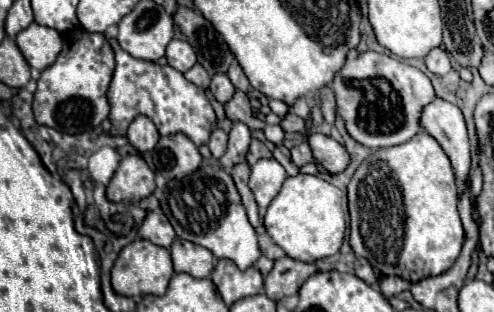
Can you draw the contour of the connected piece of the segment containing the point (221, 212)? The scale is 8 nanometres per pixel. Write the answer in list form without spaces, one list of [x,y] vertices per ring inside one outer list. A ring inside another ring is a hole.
[[[204,162],[196,172],[184,178],[168,180],[160,198],[160,208],[178,238],[208,248],[216,258],[228,258],[238,268],[248,268],[262,256],[256,230],[248,222],[234,180],[224,168],[214,168]]]

